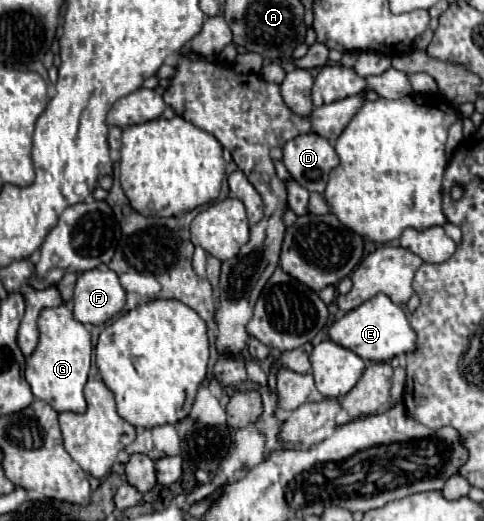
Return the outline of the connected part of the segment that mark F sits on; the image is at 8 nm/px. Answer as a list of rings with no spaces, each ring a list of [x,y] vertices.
[[[87,270],[79,276],[73,316],[81,324],[105,324],[125,306],[125,290],[113,270]]]

